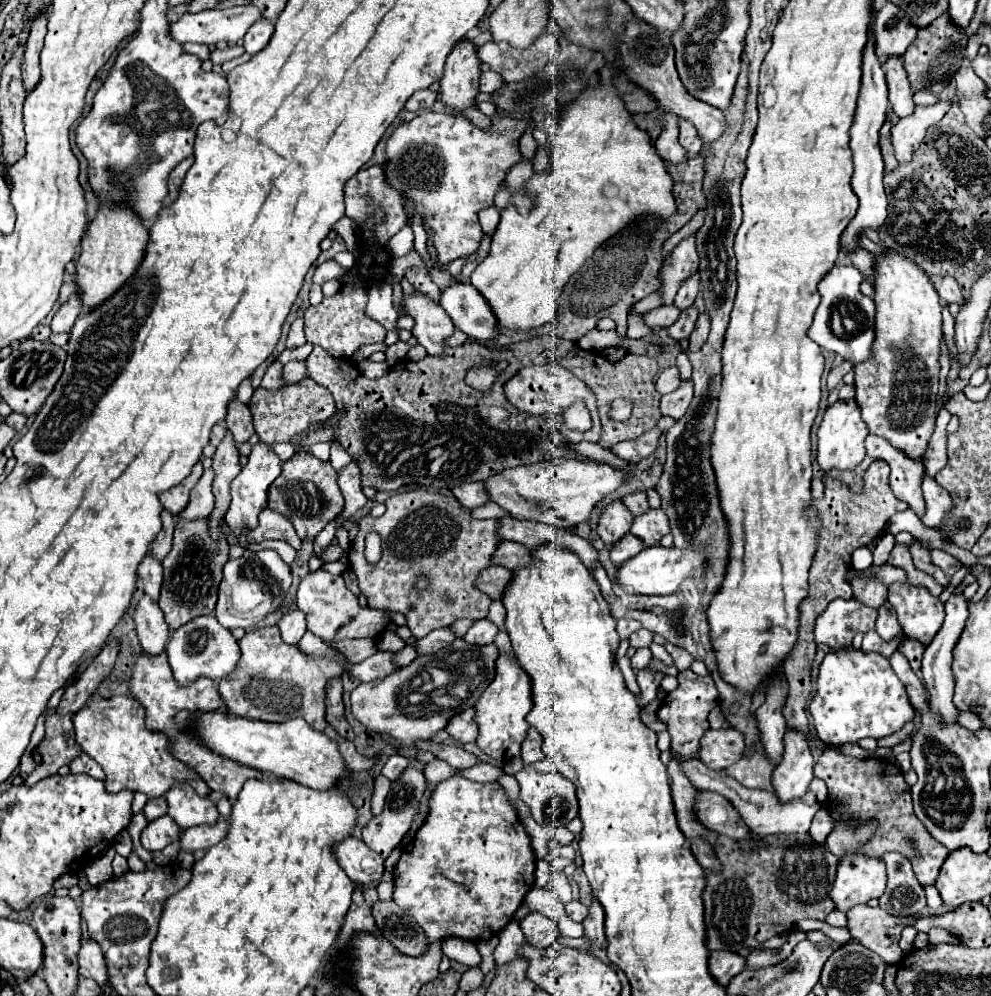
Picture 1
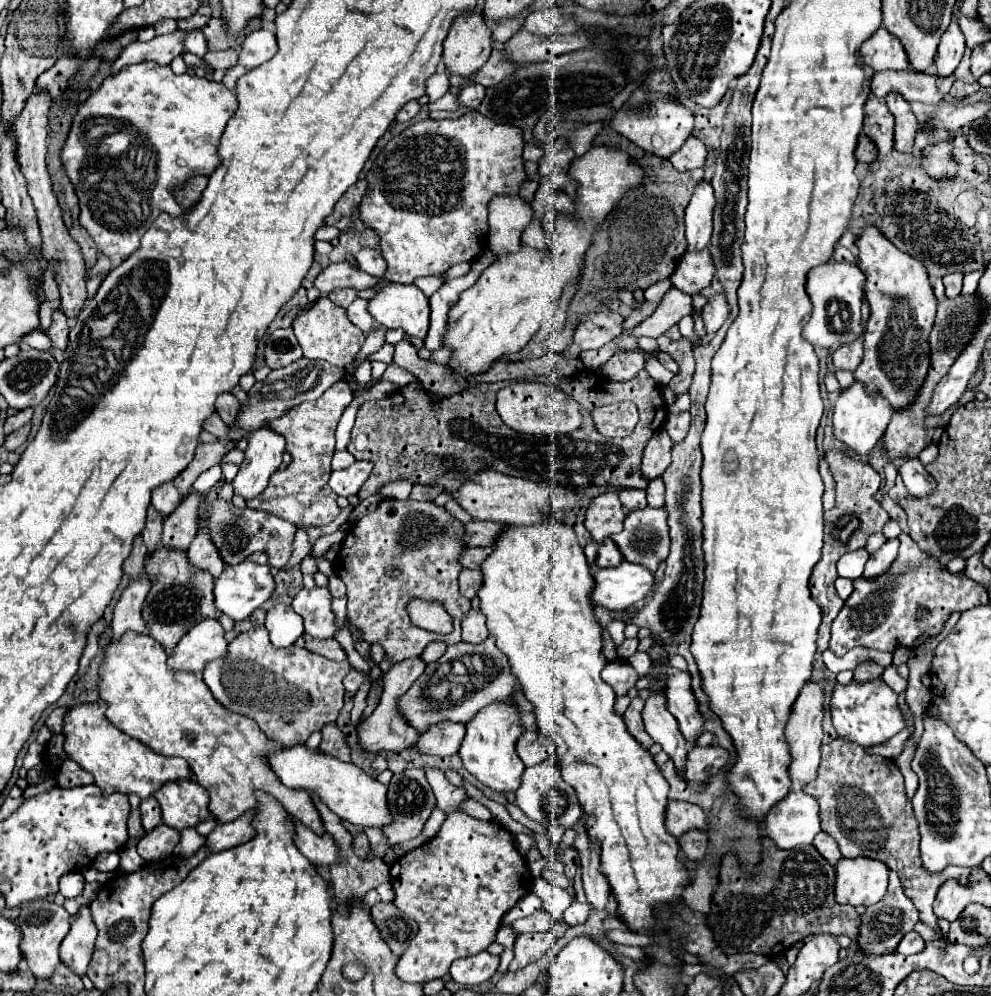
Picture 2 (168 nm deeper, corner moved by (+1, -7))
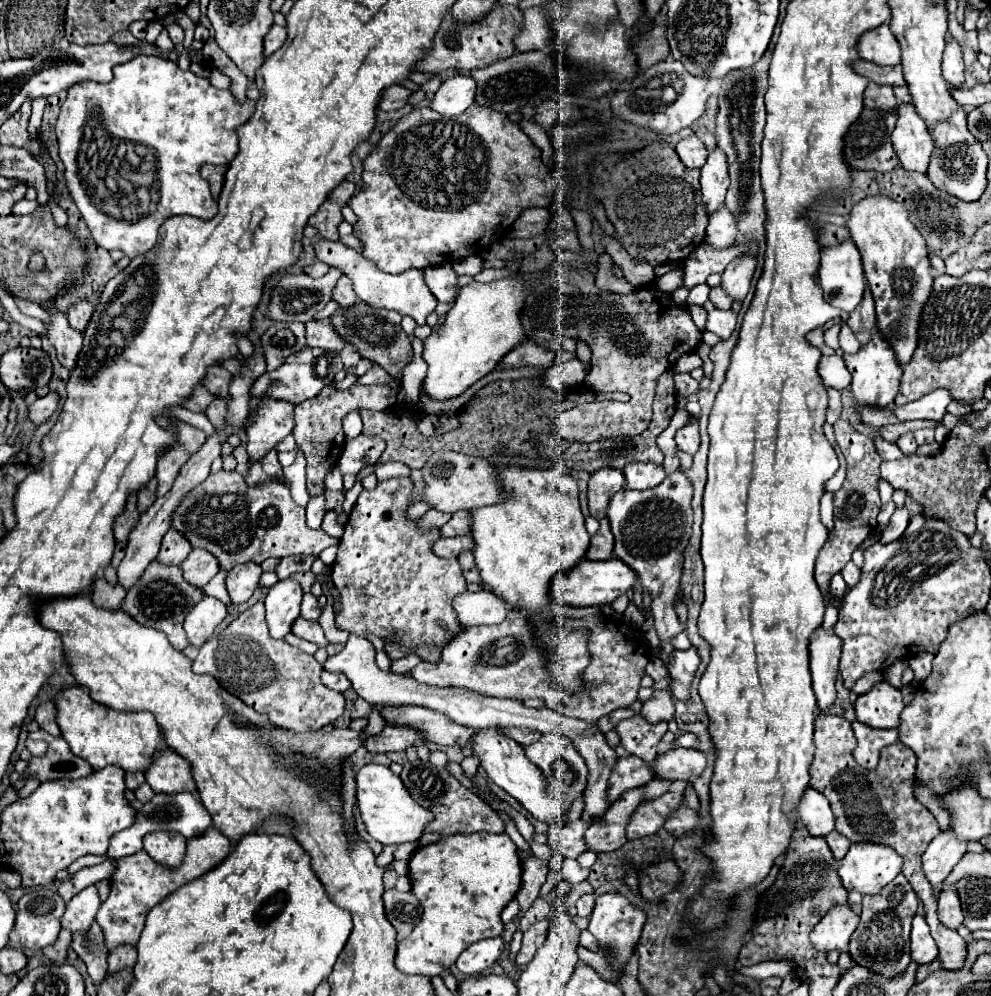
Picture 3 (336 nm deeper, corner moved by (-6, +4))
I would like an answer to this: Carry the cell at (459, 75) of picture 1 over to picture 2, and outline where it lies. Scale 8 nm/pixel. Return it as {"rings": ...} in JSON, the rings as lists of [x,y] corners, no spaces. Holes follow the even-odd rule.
{"rings":[[[481,13],[461,15],[443,43],[443,63],[449,75],[471,79],[489,59],[493,49],[491,29]]]}

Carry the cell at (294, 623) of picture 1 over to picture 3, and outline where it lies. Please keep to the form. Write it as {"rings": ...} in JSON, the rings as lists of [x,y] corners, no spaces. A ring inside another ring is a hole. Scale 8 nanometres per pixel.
{"rings":[[[294,578],[278,580],[266,594],[266,622],[272,638],[284,638],[290,634],[292,622],[300,616],[302,588]]]}

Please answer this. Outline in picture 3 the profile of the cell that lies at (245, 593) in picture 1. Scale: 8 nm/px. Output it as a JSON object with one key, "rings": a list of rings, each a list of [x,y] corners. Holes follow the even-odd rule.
{"rings":[[[240,564],[232,570],[228,570],[228,578],[226,578],[226,588],[228,588],[228,596],[232,604],[242,604],[246,602],[252,592],[258,588],[258,580],[260,580],[260,566],[258,564]]]}

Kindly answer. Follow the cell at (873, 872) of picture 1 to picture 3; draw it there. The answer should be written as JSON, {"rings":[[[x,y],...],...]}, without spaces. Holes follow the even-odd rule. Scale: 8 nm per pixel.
{"rings":[[[856,842],[838,862],[836,872],[846,890],[876,894],[902,872],[902,858],[884,844]]]}

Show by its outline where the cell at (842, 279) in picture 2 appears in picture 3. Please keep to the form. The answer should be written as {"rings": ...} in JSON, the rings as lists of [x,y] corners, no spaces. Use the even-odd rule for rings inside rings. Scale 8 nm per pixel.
{"rings":[[[844,240],[822,248],[820,254],[820,286],[824,290],[824,298],[842,312],[852,312],[860,304],[866,288],[856,244],[852,240]]]}

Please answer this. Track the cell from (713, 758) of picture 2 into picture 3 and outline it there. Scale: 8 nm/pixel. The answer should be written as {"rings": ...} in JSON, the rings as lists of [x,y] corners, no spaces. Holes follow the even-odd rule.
{"rings":[[[674,748],[656,758],[652,764],[654,776],[660,780],[696,780],[706,768],[706,754],[688,748]]]}

